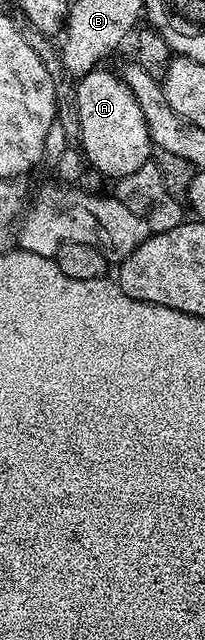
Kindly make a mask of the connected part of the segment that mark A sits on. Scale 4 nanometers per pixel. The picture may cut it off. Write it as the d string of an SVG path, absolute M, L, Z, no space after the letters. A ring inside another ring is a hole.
M102 71L89 72L77 81L78 132L82 135L80 148L88 164L98 168L103 177L121 178L139 170L151 159L152 145L140 102L136 102L125 79Z

